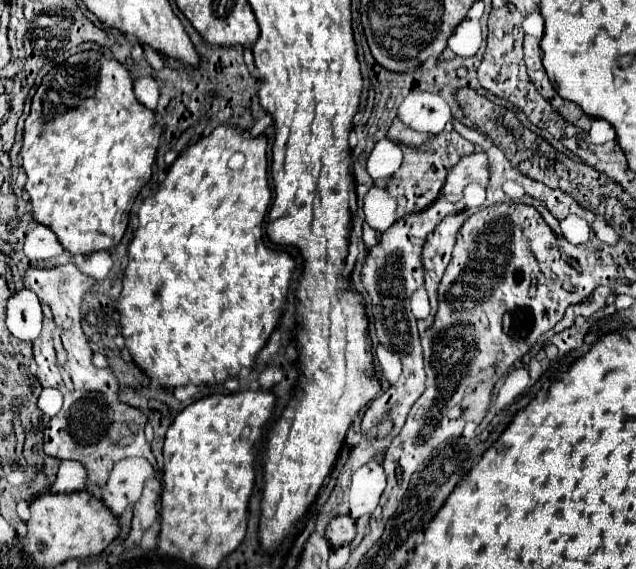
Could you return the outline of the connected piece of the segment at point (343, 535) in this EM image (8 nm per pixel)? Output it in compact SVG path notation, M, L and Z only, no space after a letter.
M349 515L335 517L327 527L327 539L335 549L349 545L355 539L355 535L357 535L357 527Z

